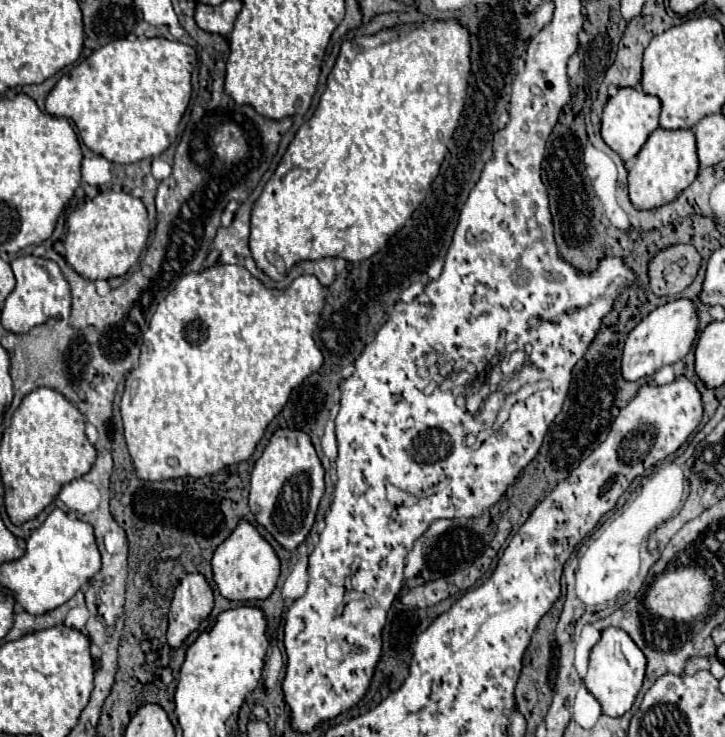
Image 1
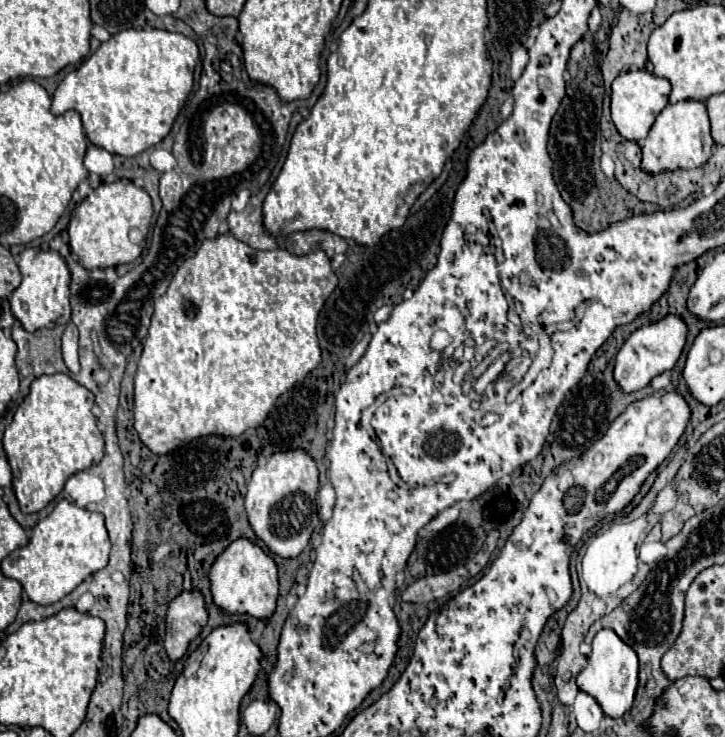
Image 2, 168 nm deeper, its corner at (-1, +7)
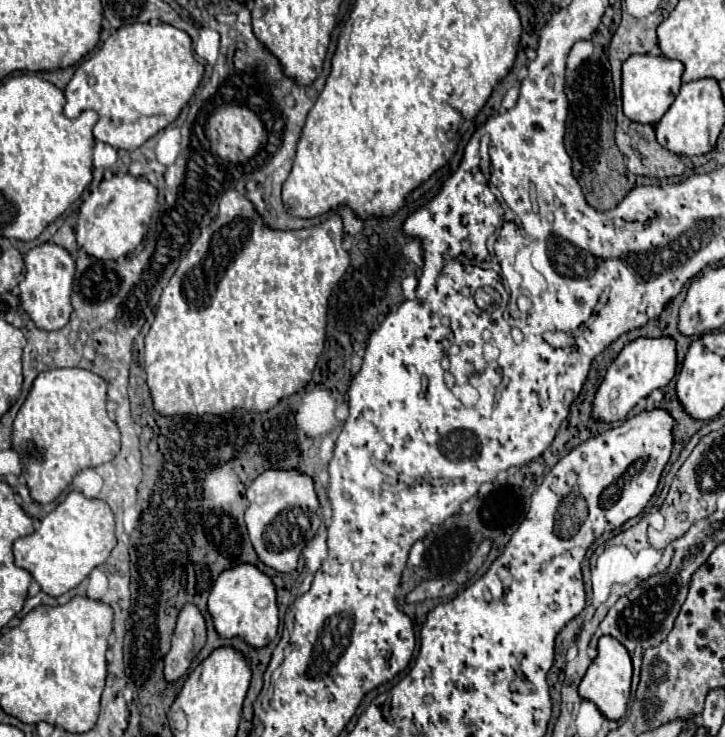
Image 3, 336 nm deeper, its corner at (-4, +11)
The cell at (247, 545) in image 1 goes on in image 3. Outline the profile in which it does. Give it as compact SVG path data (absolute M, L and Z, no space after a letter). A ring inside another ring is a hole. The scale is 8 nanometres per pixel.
M245 562L245 564L233 566L231 570L223 570L215 580L207 600L207 608L213 616L215 630L223 638L243 636L255 648L269 644L277 636L277 626L279 626L275 594L277 592L271 576L267 576L255 564Z

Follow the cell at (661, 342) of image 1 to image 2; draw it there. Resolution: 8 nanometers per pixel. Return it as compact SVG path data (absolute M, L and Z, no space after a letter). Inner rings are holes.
M672 314L662 318L660 322L638 328L636 332L632 332L628 336L628 340L624 342L624 346L620 348L620 352L616 356L614 380L626 394L646 388L654 376L674 368L674 364L678 362L678 358L682 354L684 342L686 342L686 324L682 322L682 318L672 316Z

